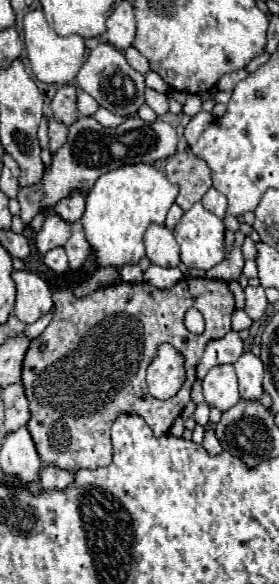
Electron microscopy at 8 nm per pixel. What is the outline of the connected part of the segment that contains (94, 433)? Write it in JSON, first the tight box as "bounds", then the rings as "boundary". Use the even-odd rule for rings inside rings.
{"bounds":[22,278,236,472],"boundary":[[[182,278],[176,286],[168,290],[154,288],[146,282],[120,282],[100,288],[84,298],[74,298],[70,290],[56,290],[52,300],[56,306],[54,318],[46,326],[46,330],[30,342],[28,354],[24,358],[22,384],[30,400],[28,430],[32,434],[42,462],[70,472],[76,472],[80,468],[94,470],[112,462],[110,426],[124,412],[142,416],[156,436],[166,434],[172,422],[182,414],[184,406],[190,402],[190,388],[196,380],[196,364],[202,358],[206,342],[222,338],[230,332],[230,316],[236,310],[234,294],[230,292],[228,282],[212,278]],[[188,308],[198,308],[202,312],[206,320],[204,334],[198,336],[184,328],[184,314]],[[162,342],[170,342],[172,346],[176,346],[176,350],[186,356],[186,380],[182,384],[182,390],[168,400],[156,400],[146,388],[146,368]]]}

